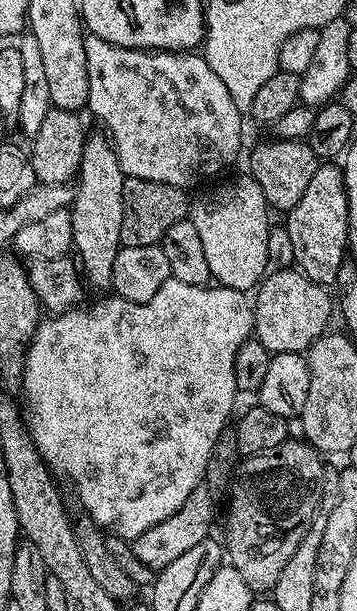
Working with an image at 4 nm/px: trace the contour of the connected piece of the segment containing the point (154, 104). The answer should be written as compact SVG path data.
M102 38L85 39L87 76L89 77L88 109L106 126L111 145L117 152L121 170L130 178L162 182L189 188L200 178L209 178L229 166L241 150L243 112L231 100L223 80L211 72L204 57L197 52L150 52L112 46Z

